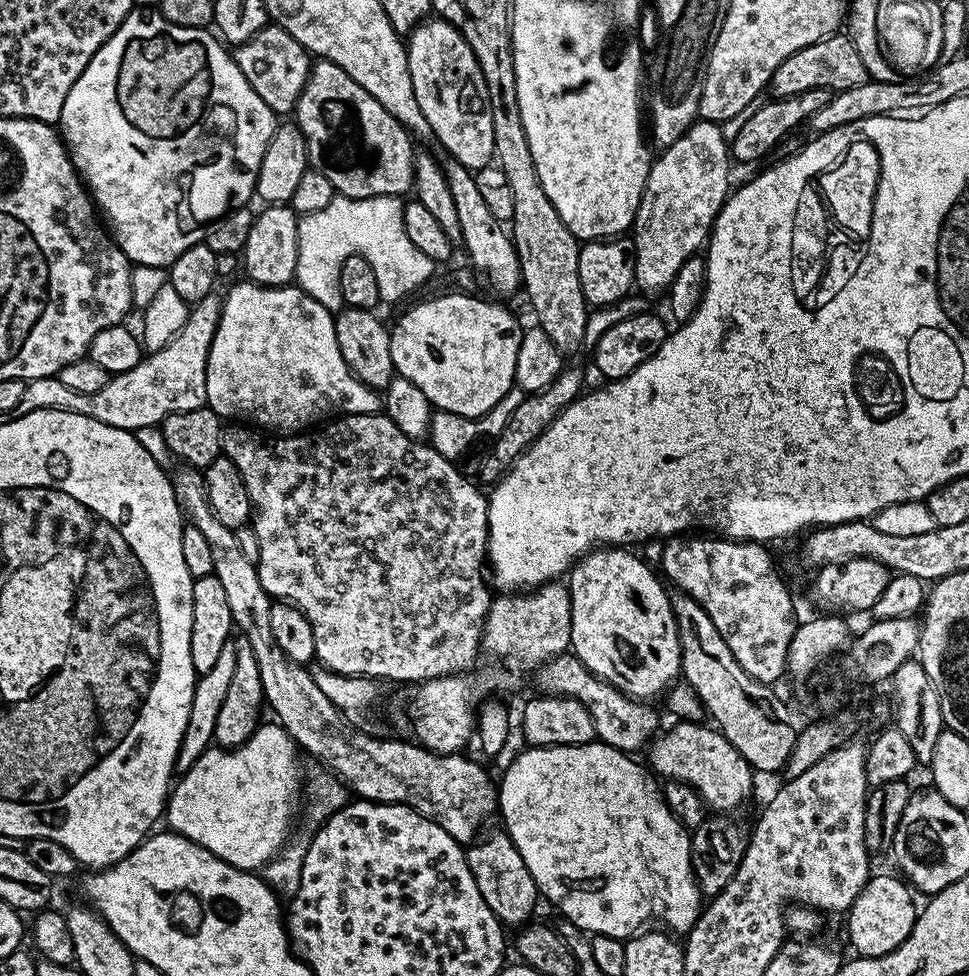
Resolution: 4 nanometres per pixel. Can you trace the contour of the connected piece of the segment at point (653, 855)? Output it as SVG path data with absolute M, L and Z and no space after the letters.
M593 742L578 746L554 746L553 748L528 746L523 750L525 752L520 752L513 758L512 765L504 772L504 777L498 780L498 816L504 819L503 831L507 832L508 837L514 842L518 854L522 854L522 862L526 862L526 870L530 870L539 895L543 899L545 896L554 907L560 908L559 915L563 919L578 926L581 932L592 936L609 936L615 940L627 941L647 925L644 923L651 916L656 920L661 920L665 924L661 924L665 929L676 934L687 934L696 924L702 911L700 887L696 885L696 878L692 875L692 837L689 829L683 828L678 818L674 818L674 814L666 806L657 777L643 763L640 765L629 753L619 752L609 744Z

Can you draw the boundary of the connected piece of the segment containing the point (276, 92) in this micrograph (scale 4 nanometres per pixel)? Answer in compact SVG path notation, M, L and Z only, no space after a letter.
M274 22L269 23L268 27L239 45L234 55L238 70L246 74L246 82L254 86L254 94L258 94L258 98L262 98L262 102L266 102L272 112L291 113L295 109L296 100L302 94L308 76L312 73L314 60L285 28L279 28Z

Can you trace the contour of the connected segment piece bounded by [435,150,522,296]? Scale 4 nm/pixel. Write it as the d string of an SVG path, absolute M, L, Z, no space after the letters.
M440 150L435 153L440 169L444 172L446 182L450 186L450 198L454 198L454 207L458 210L458 226L462 230L462 247L468 251L472 259L471 267L484 275L484 280L500 296L508 296L521 287L520 259L516 246L512 242L509 229L486 206L482 193L478 190L473 169L464 168L447 152Z

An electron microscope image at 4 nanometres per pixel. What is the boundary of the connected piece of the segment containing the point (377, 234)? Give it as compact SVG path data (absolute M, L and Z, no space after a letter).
M337 194L323 210L299 217L298 266L295 283L307 296L314 298L330 313L341 311L338 290L338 270L351 256L361 256L374 266L378 278L380 299L386 305L396 304L403 296L416 292L438 268L437 261L426 258L410 238L406 238L404 225L405 201L398 196L375 196L352 200Z

